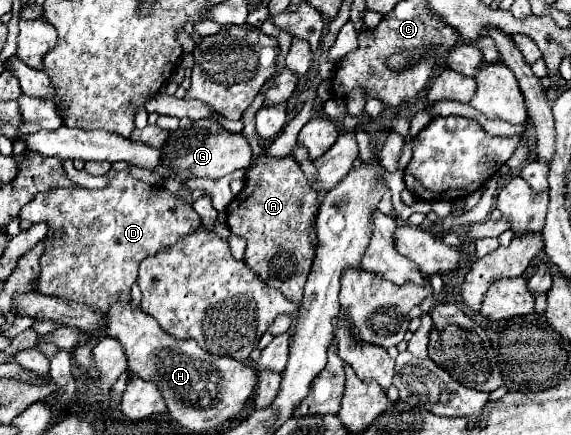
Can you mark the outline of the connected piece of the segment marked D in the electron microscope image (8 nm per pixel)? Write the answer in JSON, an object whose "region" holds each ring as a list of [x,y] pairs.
{"region":[[[110,169],[106,177],[108,185],[104,189],[86,189],[82,185],[50,189],[44,195],[36,195],[20,211],[20,219],[28,219],[32,223],[46,221],[50,225],[48,237],[50,241],[56,241],[46,251],[46,257],[42,257],[38,291],[50,297],[96,307],[96,311],[100,313],[108,313],[110,305],[116,301],[130,301],[130,289],[136,283],[138,265],[146,257],[156,255],[160,249],[174,245],[176,241],[194,233],[202,225],[192,205],[174,197],[168,189],[146,185],[144,181],[134,179],[128,171]]]}

